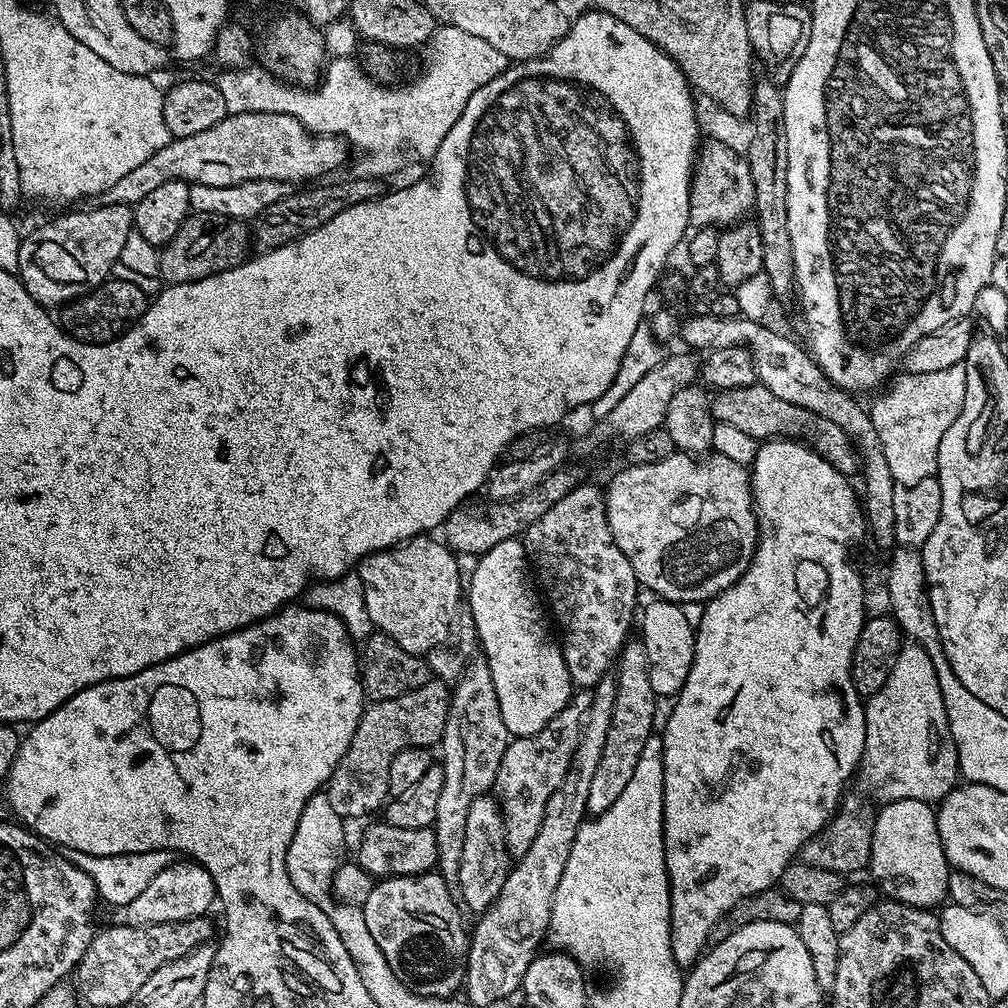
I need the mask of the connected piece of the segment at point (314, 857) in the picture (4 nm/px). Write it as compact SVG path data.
M327 791L315 792L306 802L306 806L302 810L302 818L298 818L294 838L290 838L290 850L286 854L286 866L290 878L294 882L296 889L310 902L317 904L330 918L334 930L338 930L338 938L342 938L342 946L346 946L350 958L356 963L356 969L362 978L362 986L366 986L366 990L370 990L370 998L375 996L378 996L378 998L414 998L414 990L401 979L396 969L386 958L386 954L380 949L378 942L374 940L374 934L370 932L370 926L366 924L363 907L358 904L337 902L330 891L333 887L336 872L346 856L344 855L344 824L346 824L345 817L340 816L338 810L334 810L334 806L330 806Z

